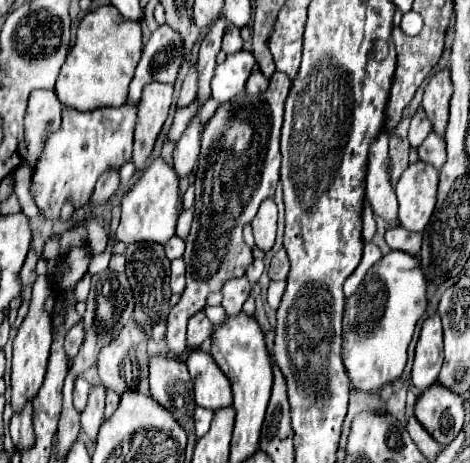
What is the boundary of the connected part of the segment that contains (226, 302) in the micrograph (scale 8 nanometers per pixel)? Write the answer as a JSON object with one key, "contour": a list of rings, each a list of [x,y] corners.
{"contour":[[[241,276],[241,278],[231,278],[223,284],[221,288],[221,294],[223,294],[223,308],[227,314],[235,314],[241,310],[243,302],[247,300],[251,292],[251,284],[247,280],[247,276]]]}

